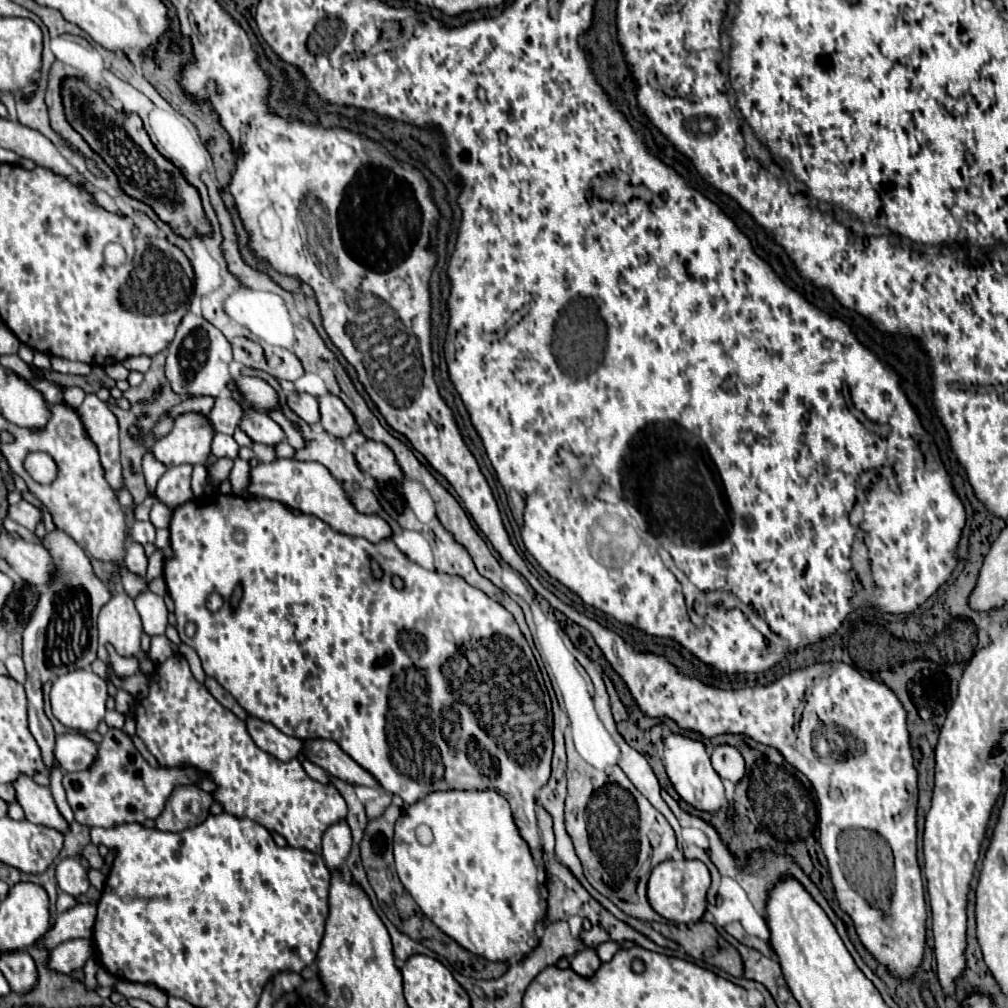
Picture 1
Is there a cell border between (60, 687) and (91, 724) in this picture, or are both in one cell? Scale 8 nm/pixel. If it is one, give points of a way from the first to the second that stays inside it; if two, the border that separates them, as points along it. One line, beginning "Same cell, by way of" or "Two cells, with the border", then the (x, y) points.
Same cell, by way of (78, 704)

